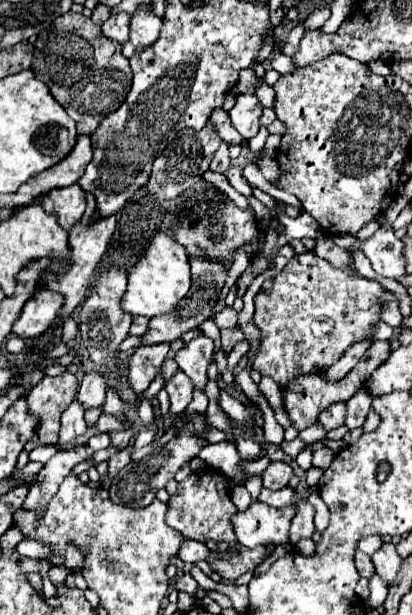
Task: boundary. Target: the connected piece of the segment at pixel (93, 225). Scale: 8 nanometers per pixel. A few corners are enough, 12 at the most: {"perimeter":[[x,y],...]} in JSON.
{"perimeter":[[96,200],[68,244],[74,264],[46,288],[66,296],[62,316],[70,316],[92,286],[108,252],[116,216],[98,218]]}

